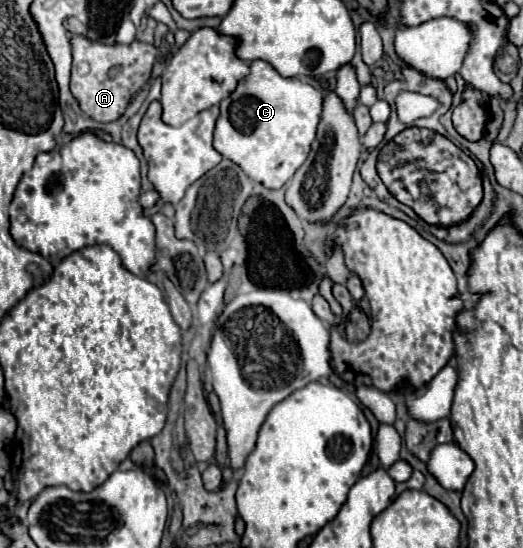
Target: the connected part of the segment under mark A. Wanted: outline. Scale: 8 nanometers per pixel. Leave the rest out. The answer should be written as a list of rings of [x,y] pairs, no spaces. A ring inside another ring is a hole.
[[[73,36],[73,70],[71,70],[71,92],[79,100],[81,110],[97,122],[113,122],[123,116],[135,92],[139,92],[149,76],[159,50],[153,44],[133,40],[131,44],[99,44],[83,36]],[[119,64],[121,72],[109,78],[109,68]]]

